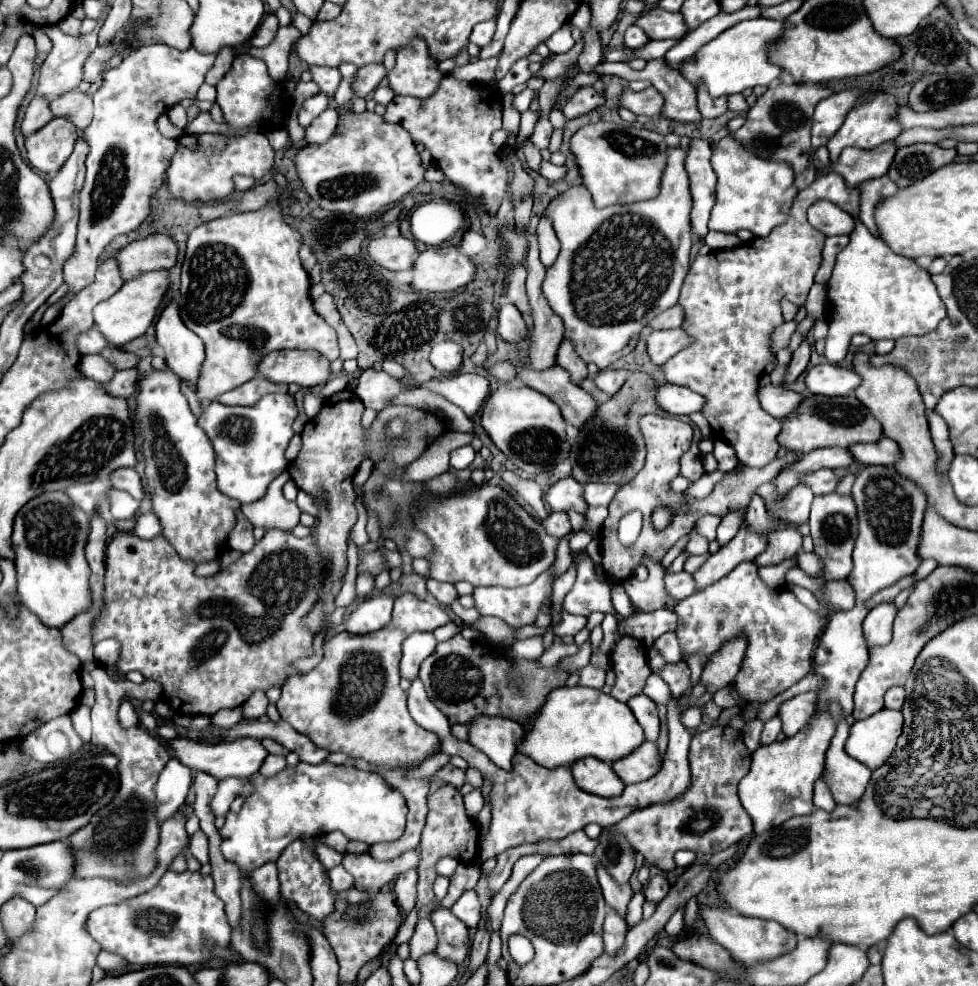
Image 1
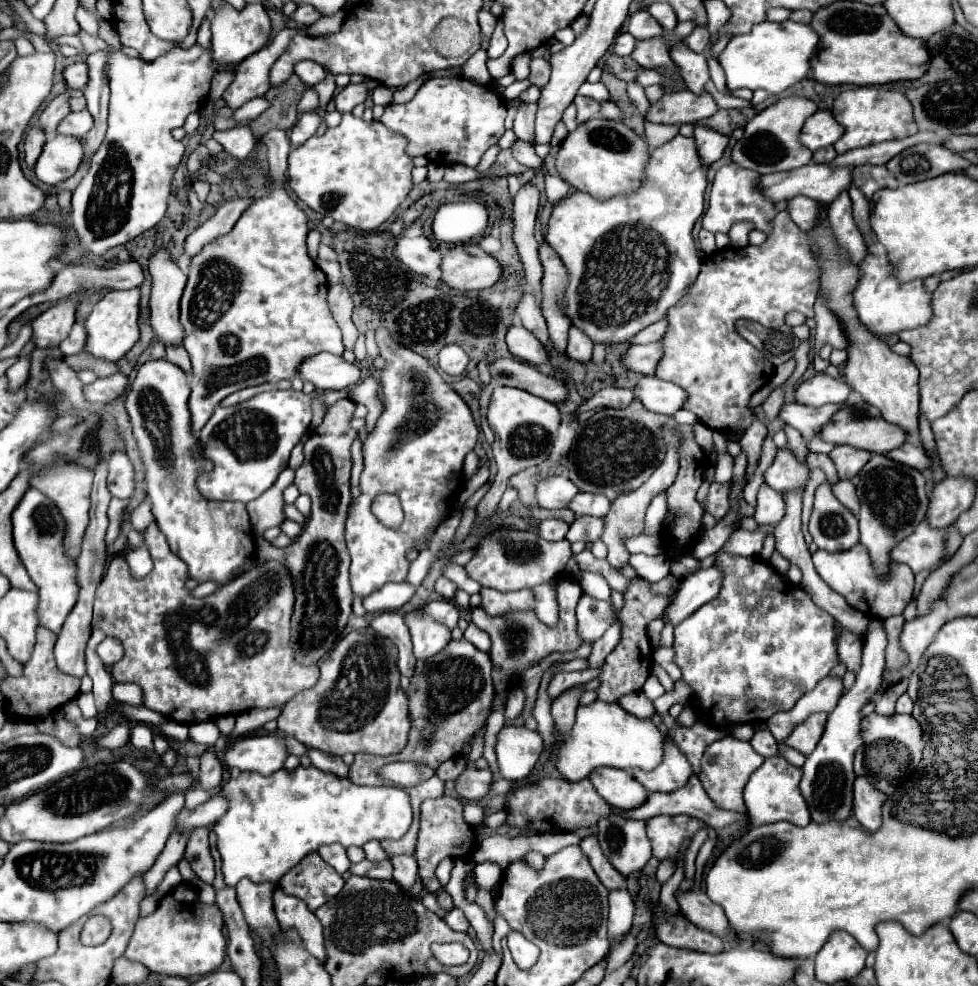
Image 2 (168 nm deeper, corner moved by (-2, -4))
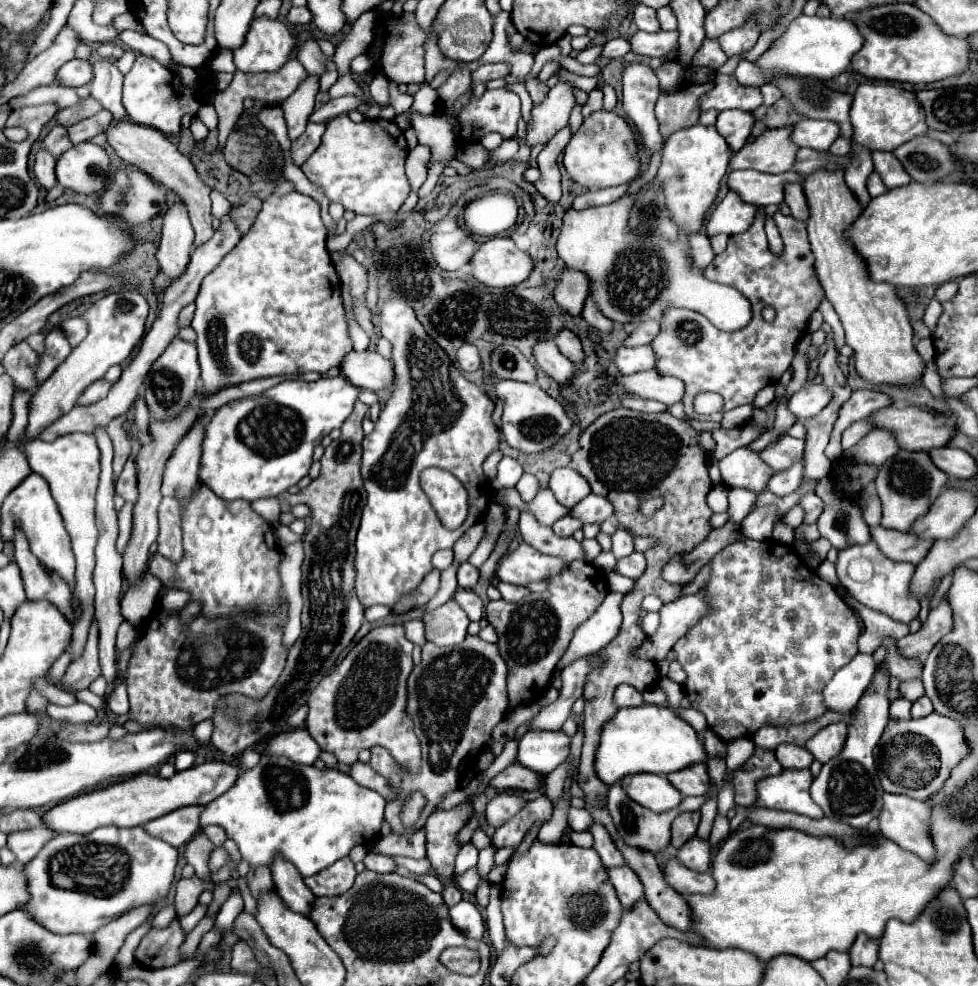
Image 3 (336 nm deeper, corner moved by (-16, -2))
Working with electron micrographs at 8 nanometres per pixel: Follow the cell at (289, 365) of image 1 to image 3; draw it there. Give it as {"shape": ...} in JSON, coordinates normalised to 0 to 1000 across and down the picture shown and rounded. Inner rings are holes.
{"shape":[[[358,357],[348,369],[350,381],[364,394],[393,396],[403,385],[403,375],[399,365],[391,363],[387,357]]]}

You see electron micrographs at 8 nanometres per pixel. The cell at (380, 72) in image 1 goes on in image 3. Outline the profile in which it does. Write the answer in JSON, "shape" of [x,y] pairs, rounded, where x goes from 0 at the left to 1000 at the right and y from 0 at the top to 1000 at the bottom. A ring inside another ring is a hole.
{"shape":[[[350,97],[350,99],[344,99],[344,101],[335,101],[327,112],[323,112],[317,118],[317,122],[319,124],[331,124],[331,122],[344,120],[344,118],[348,118],[352,114],[364,112],[368,105],[370,105],[370,101],[366,97]]]}

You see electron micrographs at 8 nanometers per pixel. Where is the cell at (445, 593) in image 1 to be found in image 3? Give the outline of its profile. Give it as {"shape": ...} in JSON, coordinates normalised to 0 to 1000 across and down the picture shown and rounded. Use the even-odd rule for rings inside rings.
{"shape":[[[481,570],[470,572],[470,576],[468,576],[468,594],[481,598],[481,596],[487,594],[487,590],[489,590],[489,576],[485,576]]]}

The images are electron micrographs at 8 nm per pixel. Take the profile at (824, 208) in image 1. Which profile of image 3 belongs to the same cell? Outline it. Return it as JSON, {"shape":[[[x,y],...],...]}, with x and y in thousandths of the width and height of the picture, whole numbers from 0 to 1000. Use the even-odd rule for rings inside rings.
{"shape":[[[806,187],[806,189],[804,189],[804,201],[802,201],[802,205],[808,209],[810,219],[812,219],[814,223],[824,225],[824,221],[828,221],[826,203],[824,203],[824,197],[822,197],[822,193],[818,191],[818,187]]]}

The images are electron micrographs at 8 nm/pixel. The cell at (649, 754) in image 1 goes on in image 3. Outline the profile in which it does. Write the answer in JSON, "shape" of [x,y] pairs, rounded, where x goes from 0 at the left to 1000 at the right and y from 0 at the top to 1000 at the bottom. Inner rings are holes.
{"shape":[[[720,775],[701,777],[681,785],[681,789],[691,801],[695,801],[697,807],[720,807],[724,801],[724,783]]]}

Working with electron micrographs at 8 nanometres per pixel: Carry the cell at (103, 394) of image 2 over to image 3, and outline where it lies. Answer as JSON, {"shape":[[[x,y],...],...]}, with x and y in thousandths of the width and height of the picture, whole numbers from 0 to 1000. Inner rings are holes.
{"shape":[[[98,385],[94,391],[90,391],[90,396],[86,396],[86,400],[82,402],[82,406],[80,406],[80,410],[94,410],[94,408],[100,408],[100,406],[104,406],[108,400],[110,400],[110,396],[115,394],[115,387],[110,387],[110,385]]]}

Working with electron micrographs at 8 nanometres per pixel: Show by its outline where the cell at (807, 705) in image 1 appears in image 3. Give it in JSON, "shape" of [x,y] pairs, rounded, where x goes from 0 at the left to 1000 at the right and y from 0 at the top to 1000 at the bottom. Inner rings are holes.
{"shape":[[[863,730],[851,732],[832,744],[824,753],[824,759],[832,765],[834,771],[838,771],[843,775],[843,773],[847,773],[847,769],[851,769],[859,763],[863,748],[865,748],[865,732]]]}

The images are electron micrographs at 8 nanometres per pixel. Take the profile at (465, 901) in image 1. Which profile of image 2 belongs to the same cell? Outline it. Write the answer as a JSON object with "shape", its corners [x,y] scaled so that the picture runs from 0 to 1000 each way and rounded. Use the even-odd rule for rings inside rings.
{"shape":[[[462,921],[460,925],[456,925],[454,935],[456,935],[462,943],[468,943],[468,945],[476,945],[479,939],[481,939],[479,933],[476,933],[476,929],[474,929],[474,925],[468,923],[468,921]]]}

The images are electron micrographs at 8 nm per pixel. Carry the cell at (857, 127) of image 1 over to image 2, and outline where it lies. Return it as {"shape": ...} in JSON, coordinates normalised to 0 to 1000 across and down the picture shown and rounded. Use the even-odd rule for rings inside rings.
{"shape":[[[871,89],[861,93],[853,105],[851,116],[859,128],[863,128],[861,140],[853,146],[857,156],[863,156],[865,152],[890,148],[898,144],[908,142],[922,142],[926,138],[933,138],[939,134],[937,124],[933,120],[933,105],[922,93],[914,91],[898,91],[898,89]]]}

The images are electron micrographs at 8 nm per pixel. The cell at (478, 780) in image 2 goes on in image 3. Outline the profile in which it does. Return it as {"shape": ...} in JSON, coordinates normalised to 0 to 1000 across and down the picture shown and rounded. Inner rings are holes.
{"shape":[[[530,773],[519,777],[517,781],[513,781],[509,787],[505,787],[501,791],[501,797],[507,801],[552,801],[554,799],[554,787],[544,783],[544,781],[536,781],[536,777],[532,777]]]}

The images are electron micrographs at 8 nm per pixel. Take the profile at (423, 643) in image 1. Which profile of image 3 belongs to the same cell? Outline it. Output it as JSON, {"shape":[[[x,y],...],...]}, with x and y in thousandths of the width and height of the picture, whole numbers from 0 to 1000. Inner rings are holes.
{"shape":[[[464,609],[448,615],[431,625],[436,637],[436,649],[446,655],[466,655],[476,647],[476,637],[481,633],[474,619]]]}

